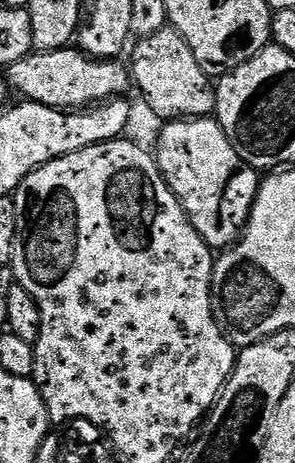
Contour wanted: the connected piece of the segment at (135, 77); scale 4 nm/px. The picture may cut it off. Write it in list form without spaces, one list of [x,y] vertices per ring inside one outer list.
[[[164,29],[138,40],[131,55],[129,70],[134,86],[143,90],[147,107],[159,121],[206,119],[215,113],[216,84],[193,57],[193,49],[185,45],[185,37],[174,29]]]

